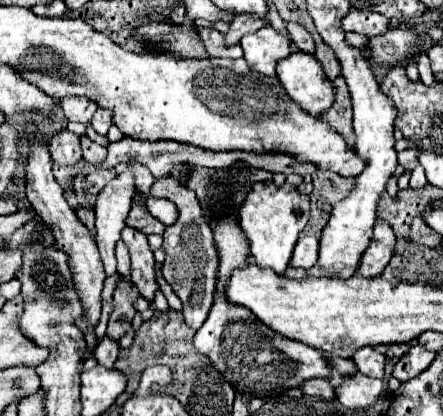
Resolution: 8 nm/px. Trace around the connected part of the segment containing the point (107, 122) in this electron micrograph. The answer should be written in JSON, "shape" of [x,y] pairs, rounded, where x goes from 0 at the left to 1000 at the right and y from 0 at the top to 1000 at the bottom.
{"shape":[[[221,260],[212,284],[208,284],[208,308],[221,317],[221,322],[239,322],[244,308],[253,303],[253,264],[235,264],[235,260]]]}

